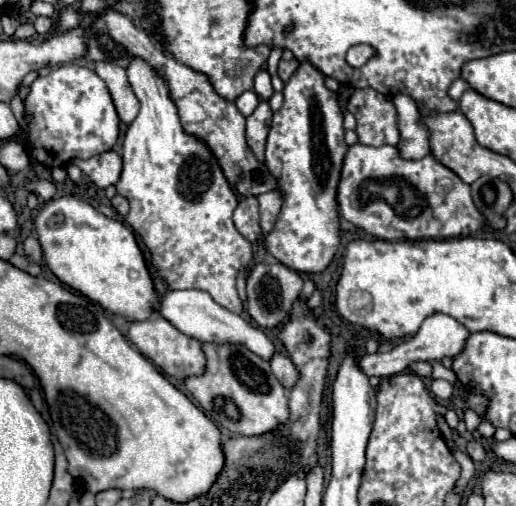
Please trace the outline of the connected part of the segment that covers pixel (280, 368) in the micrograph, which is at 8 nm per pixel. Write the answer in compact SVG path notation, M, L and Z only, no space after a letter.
M274 354L272 360L270 360L270 366L272 366L274 376L278 378L278 382L280 382L286 390L290 390L290 388L298 382L298 376L300 376L300 374L298 374L296 366L292 364L292 360L290 360L288 356Z

